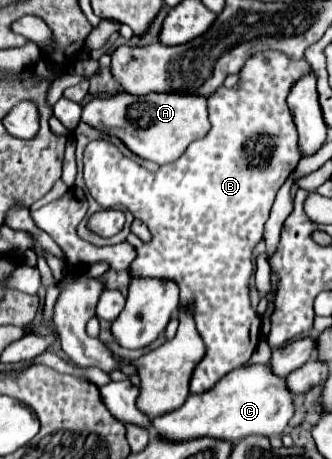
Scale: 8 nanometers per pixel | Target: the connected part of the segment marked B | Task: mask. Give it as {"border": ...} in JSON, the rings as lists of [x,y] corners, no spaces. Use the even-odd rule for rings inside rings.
{"border":[[[263,51],[253,55],[241,69],[239,81],[233,89],[219,87],[209,97],[211,131],[203,139],[193,141],[177,161],[163,165],[157,171],[157,175],[145,171],[135,161],[123,157],[111,143],[103,139],[91,141],[85,149],[83,157],[85,183],[91,197],[101,207],[113,207],[113,205],[127,207],[135,219],[141,219],[149,227],[153,235],[149,243],[144,243],[136,235],[129,234],[127,241],[137,249],[137,257],[129,265],[127,273],[131,277],[157,277],[175,281],[179,285],[179,309],[191,307],[191,317],[195,319],[197,333],[205,343],[205,355],[193,369],[189,381],[191,393],[203,393],[211,389],[223,375],[249,361],[261,339],[261,319],[257,311],[251,307],[249,299],[249,277],[253,275],[253,251],[257,243],[263,241],[265,221],[269,219],[269,211],[273,207],[279,187],[293,173],[293,169],[301,159],[301,151],[297,149],[297,129],[291,121],[291,113],[285,99],[289,95],[291,85],[309,69],[311,65],[305,59],[291,61],[279,51]],[[263,133],[271,135],[273,139],[267,163],[249,165],[249,157],[245,153],[245,141],[249,137]]]}

